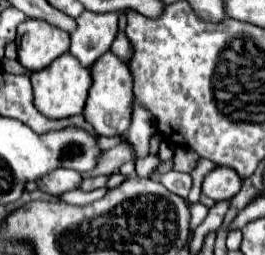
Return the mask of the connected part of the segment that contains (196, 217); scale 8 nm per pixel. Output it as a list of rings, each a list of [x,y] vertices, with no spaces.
[[[188,202],[190,207],[190,232],[194,232],[194,230],[204,221],[208,214],[208,208],[202,203],[190,203]]]

